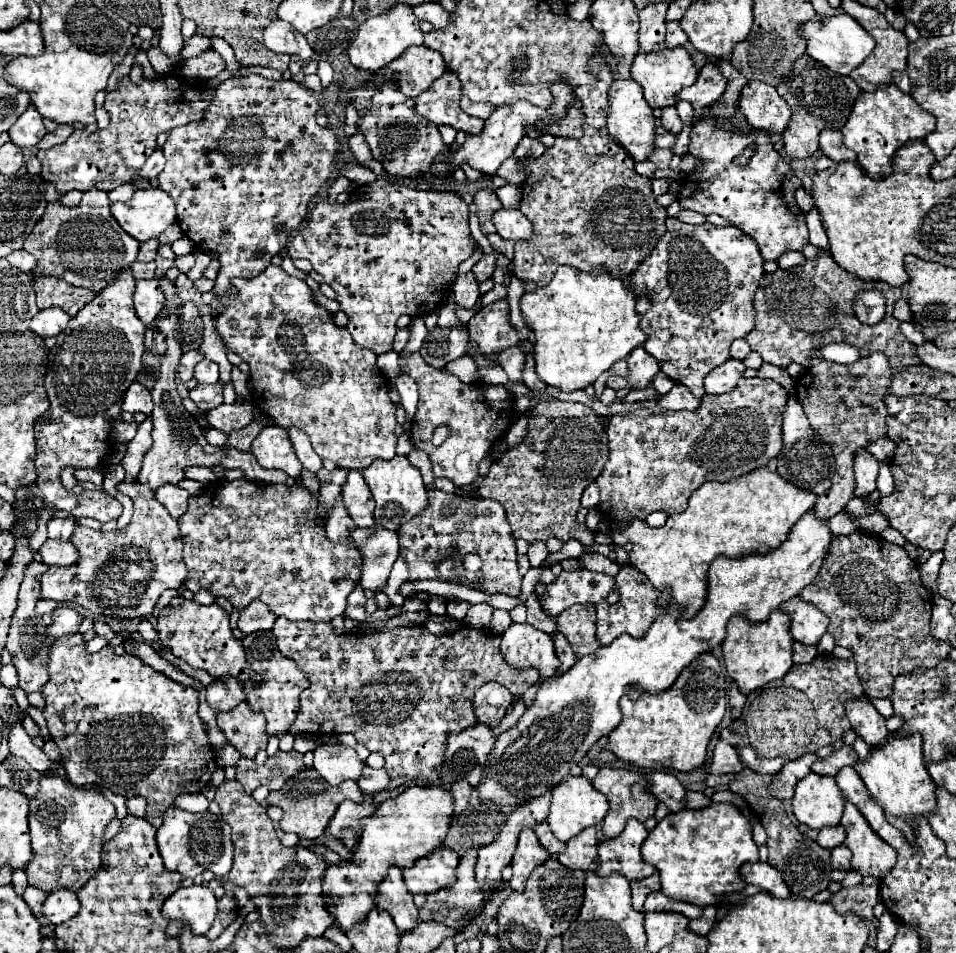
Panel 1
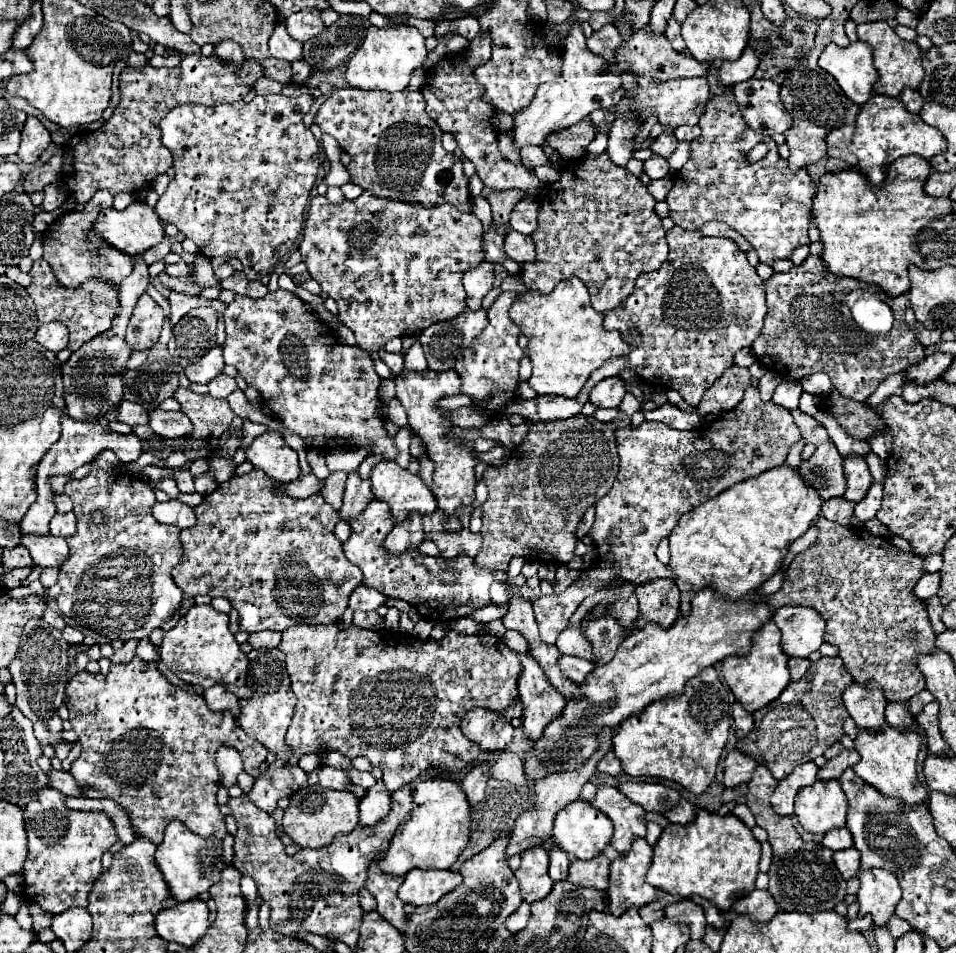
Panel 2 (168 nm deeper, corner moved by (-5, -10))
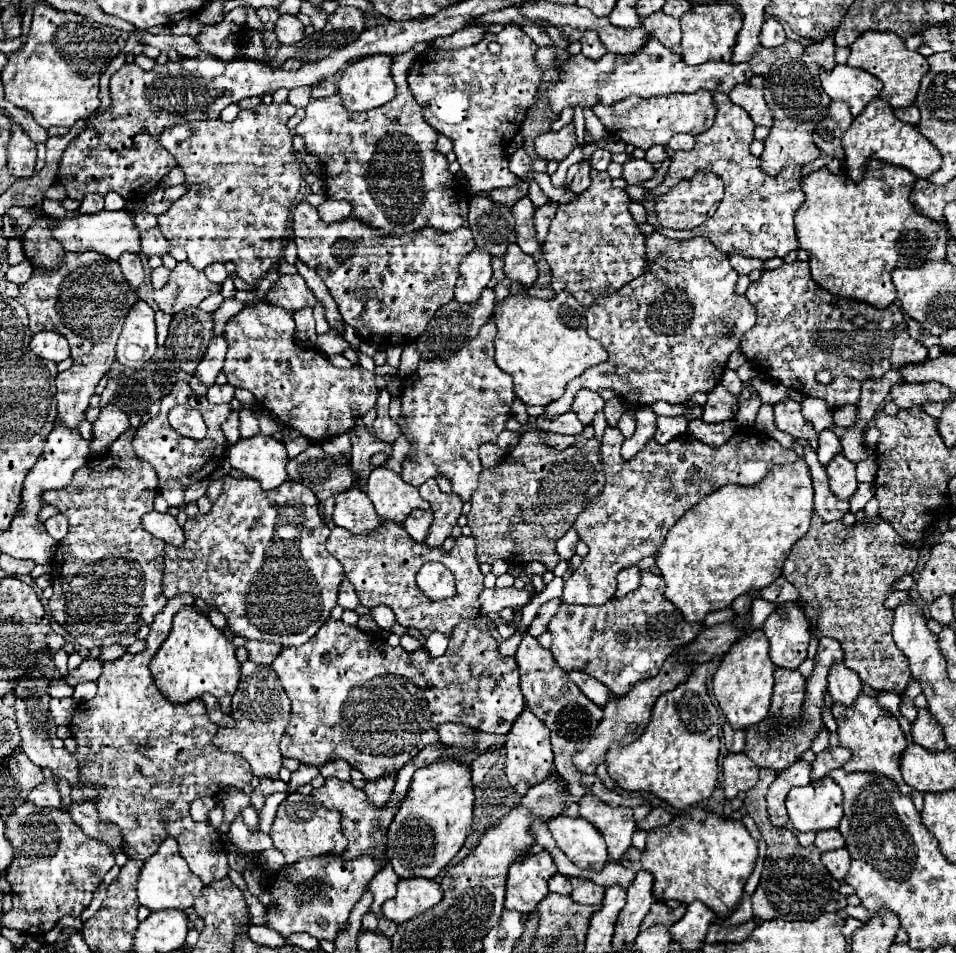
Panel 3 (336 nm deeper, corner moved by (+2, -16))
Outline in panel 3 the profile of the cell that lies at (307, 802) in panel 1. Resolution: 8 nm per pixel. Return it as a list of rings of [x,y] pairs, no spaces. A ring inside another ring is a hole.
[[[298,792],[288,794],[288,798],[278,806],[270,836],[274,840],[274,848],[284,854],[286,864],[296,864],[306,856],[324,856],[326,852],[342,854],[348,844],[340,828],[340,812],[332,812],[316,802],[314,796],[304,796]]]

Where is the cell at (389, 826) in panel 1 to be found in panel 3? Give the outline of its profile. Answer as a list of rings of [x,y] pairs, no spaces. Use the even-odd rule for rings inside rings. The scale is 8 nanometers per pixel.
[[[438,760],[430,766],[420,768],[408,788],[408,796],[404,798],[402,806],[394,822],[388,828],[388,862],[392,864],[394,872],[400,878],[436,878],[448,862],[460,852],[464,840],[472,828],[472,808],[474,808],[474,786],[470,782],[470,766],[458,760]]]

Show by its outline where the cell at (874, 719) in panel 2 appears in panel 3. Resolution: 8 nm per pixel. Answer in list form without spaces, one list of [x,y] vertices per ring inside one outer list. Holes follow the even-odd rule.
[[[844,662],[832,664],[828,672],[828,692],[832,694],[834,702],[850,706],[862,690],[862,680],[858,674],[844,666]]]

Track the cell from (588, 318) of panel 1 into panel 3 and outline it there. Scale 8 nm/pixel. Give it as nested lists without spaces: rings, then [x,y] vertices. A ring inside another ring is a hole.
[[[560,292],[552,300],[532,298],[528,294],[510,294],[494,304],[496,320],[496,364],[514,380],[514,394],[526,406],[548,406],[564,394],[566,384],[586,368],[606,362],[608,352],[592,340],[584,328],[584,310],[578,300]]]

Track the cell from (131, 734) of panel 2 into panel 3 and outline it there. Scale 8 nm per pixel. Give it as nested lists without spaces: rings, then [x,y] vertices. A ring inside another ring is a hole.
[[[180,594],[168,600],[168,604],[154,616],[154,622],[150,624],[150,634],[146,638],[146,650],[140,654],[124,654],[122,658],[114,662],[106,662],[100,678],[98,678],[98,692],[94,700],[80,706],[70,722],[70,732],[76,738],[78,750],[78,762],[82,770],[82,778],[98,788],[100,800],[96,802],[98,814],[102,820],[110,820],[116,824],[126,842],[126,856],[148,860],[158,850],[158,844],[166,840],[166,836],[172,836],[180,846],[180,856],[188,862],[190,870],[208,886],[216,880],[222,880],[228,876],[228,860],[224,856],[224,848],[220,842],[218,832],[208,824],[196,824],[188,822],[192,836],[186,838],[186,820],[190,818],[190,804],[192,800],[200,796],[216,796],[228,786],[248,786],[252,772],[248,768],[248,762],[238,754],[224,754],[212,744],[212,736],[216,734],[216,724],[208,720],[204,704],[196,698],[186,704],[172,704],[166,700],[160,690],[154,686],[152,674],[148,670],[148,664],[156,650],[160,648],[162,640],[168,638],[168,632],[172,628],[174,614],[184,608],[194,606],[194,596]]]

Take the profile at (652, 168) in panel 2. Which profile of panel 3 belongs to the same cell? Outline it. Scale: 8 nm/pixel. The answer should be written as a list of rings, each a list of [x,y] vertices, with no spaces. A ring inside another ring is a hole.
[[[632,158],[632,160],[628,160],[628,162],[622,164],[622,178],[624,178],[628,184],[638,186],[638,184],[642,184],[644,180],[652,178],[652,174],[654,174],[654,168],[652,168],[652,164],[646,162],[646,160]]]

